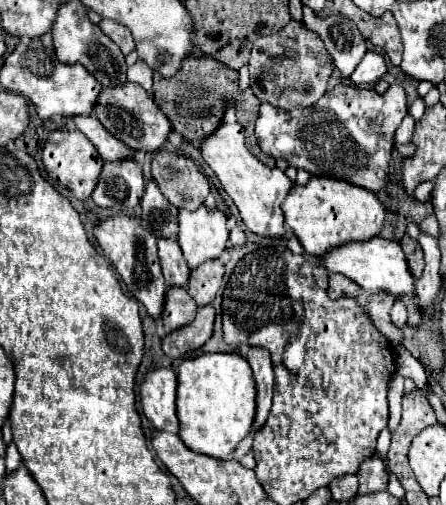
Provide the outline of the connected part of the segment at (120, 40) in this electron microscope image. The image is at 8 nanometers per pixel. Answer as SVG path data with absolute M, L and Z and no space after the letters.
M103 19L103 21L99 23L99 27L101 27L101 31L103 31L107 37L111 37L111 41L115 41L115 43L119 45L119 49L121 49L123 55L129 55L129 53L135 49L133 37L131 37L131 33L129 33L127 27L123 27L123 25L119 25L119 23L111 21L111 19Z

